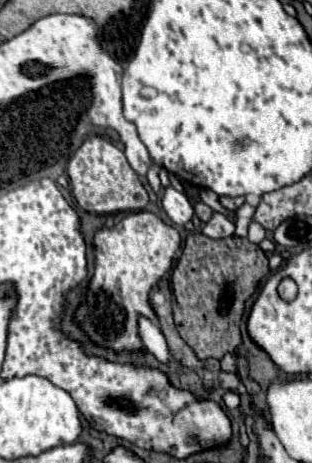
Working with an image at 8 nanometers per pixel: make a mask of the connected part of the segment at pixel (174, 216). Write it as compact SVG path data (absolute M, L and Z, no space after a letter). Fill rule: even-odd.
M172 184L164 190L162 208L168 214L168 218L174 224L180 224L180 226L186 224L194 216L194 208L192 208L190 200L186 198L186 194L182 194L180 190L176 190Z

